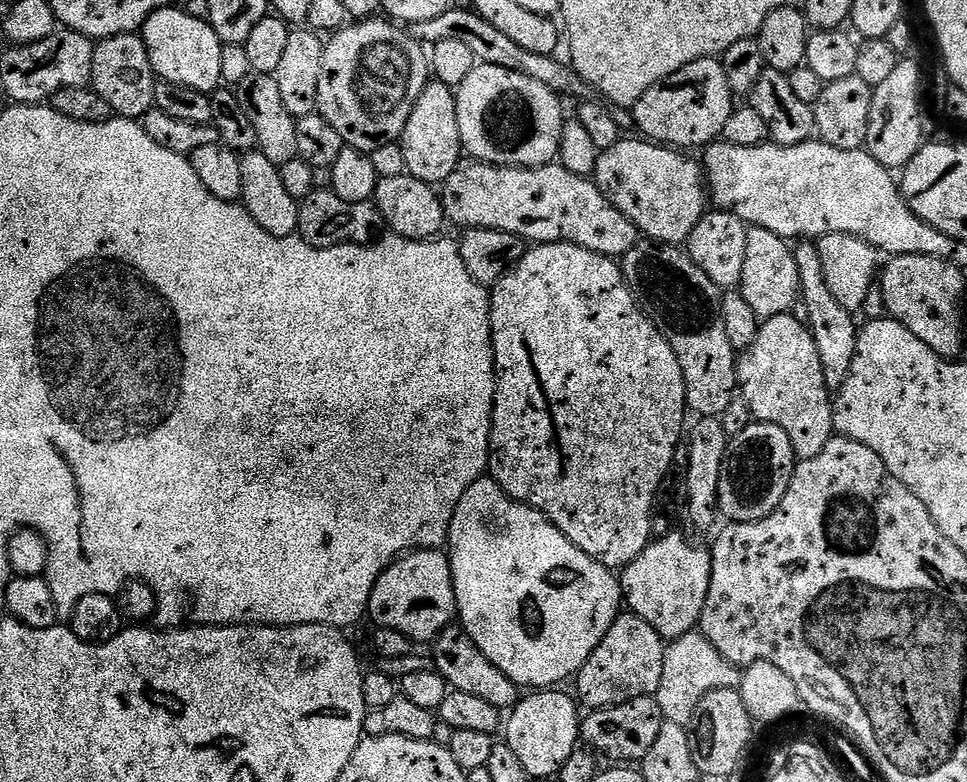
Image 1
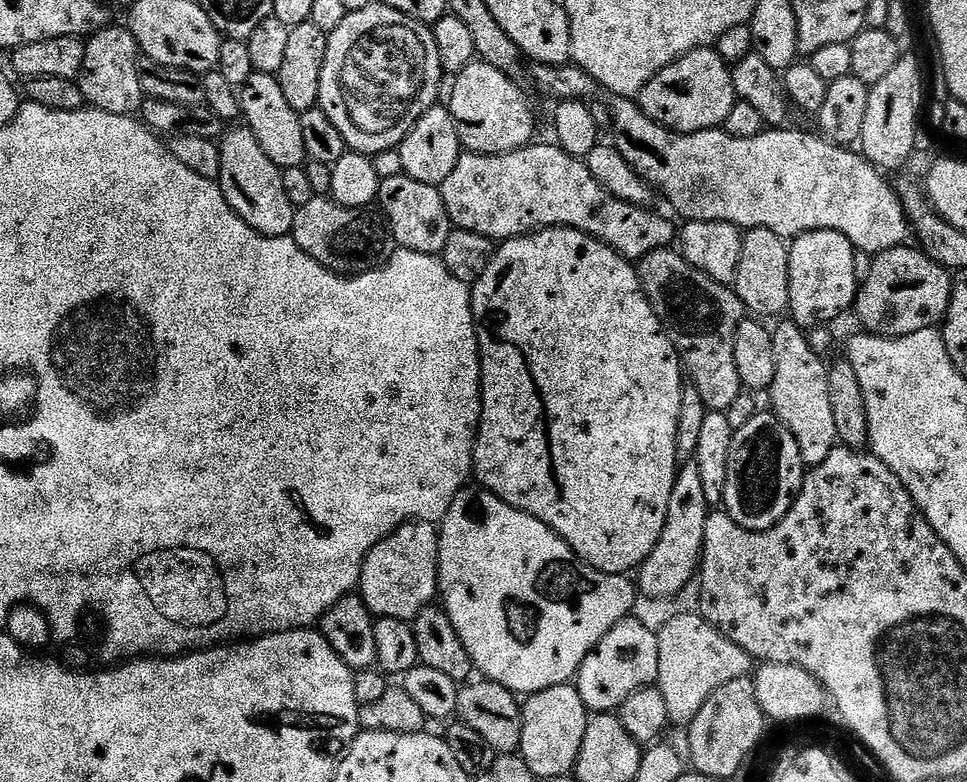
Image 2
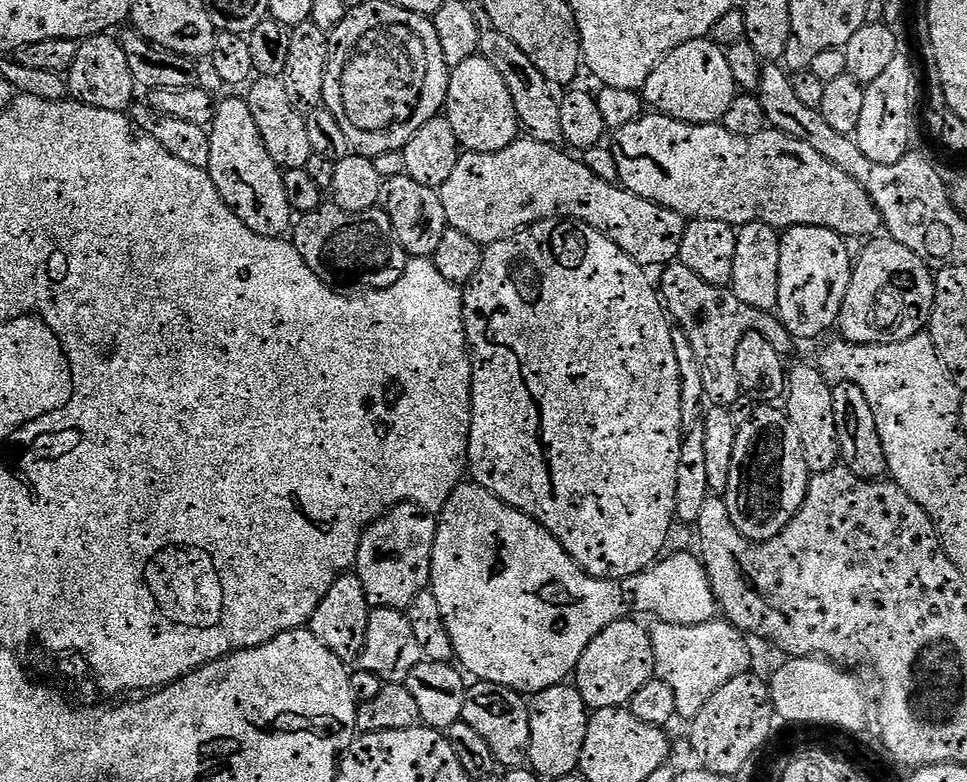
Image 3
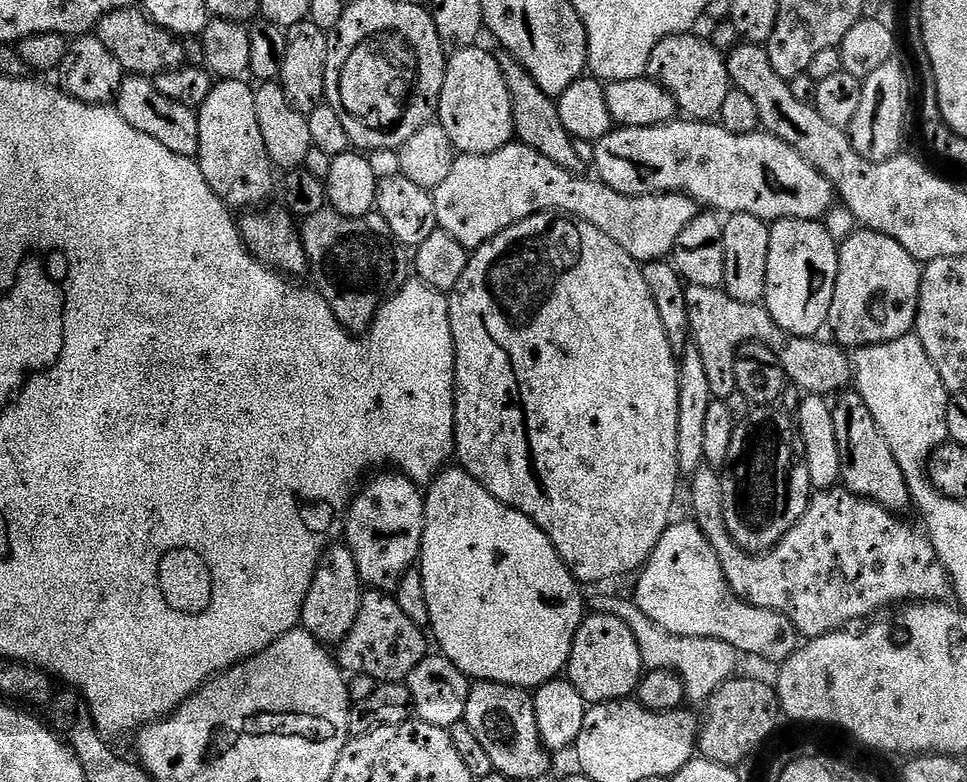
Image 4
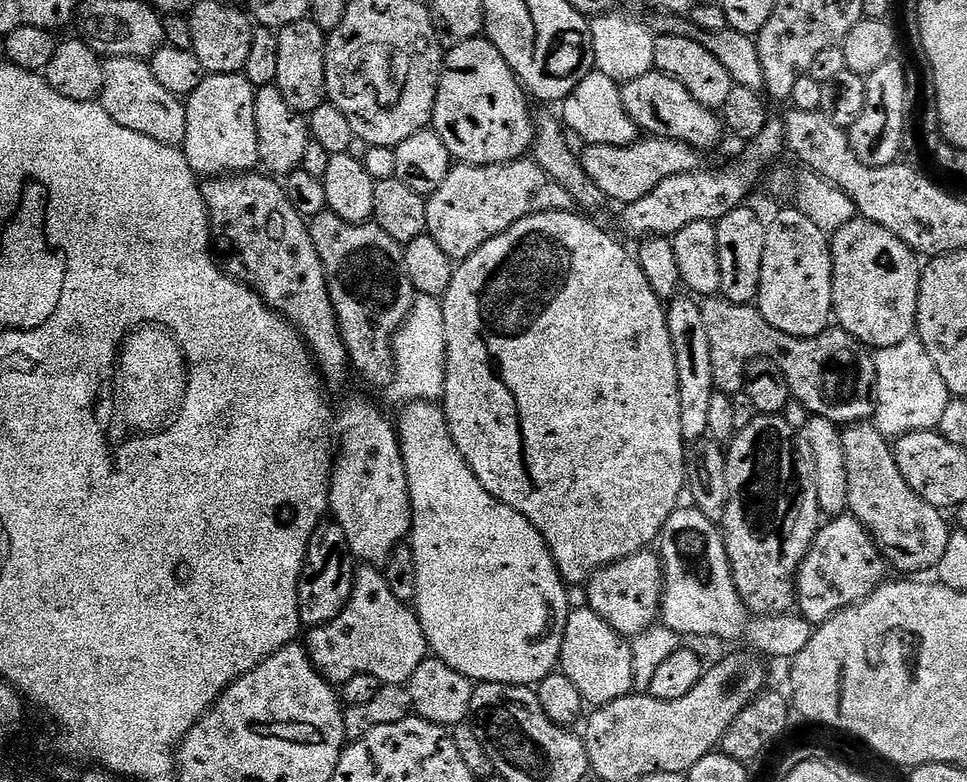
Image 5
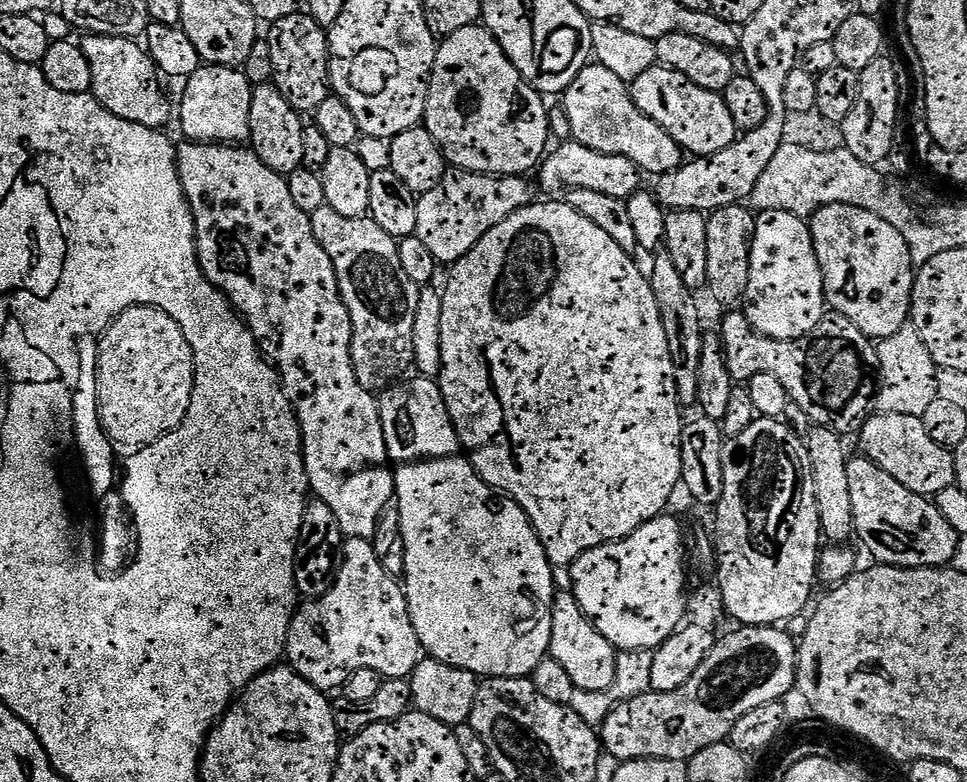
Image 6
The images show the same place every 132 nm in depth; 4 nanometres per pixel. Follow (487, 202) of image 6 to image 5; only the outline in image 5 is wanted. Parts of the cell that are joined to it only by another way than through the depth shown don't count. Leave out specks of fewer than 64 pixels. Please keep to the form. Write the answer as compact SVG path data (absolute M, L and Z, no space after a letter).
M531 158L511 160L505 164L457 163L446 174L442 186L426 200L426 234L445 251L453 262L463 262L473 256L481 246L514 226L522 218L543 212L570 212L574 205L570 194L558 186Z

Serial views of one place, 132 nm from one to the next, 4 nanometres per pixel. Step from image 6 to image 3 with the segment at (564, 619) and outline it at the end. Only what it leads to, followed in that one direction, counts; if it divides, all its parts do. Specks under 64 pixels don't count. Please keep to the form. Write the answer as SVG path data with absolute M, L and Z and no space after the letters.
M635 619L619 620L586 646L574 673L574 687L580 691L589 709L618 708L627 705L654 679L656 663L652 654L652 640L647 627L635 624Z

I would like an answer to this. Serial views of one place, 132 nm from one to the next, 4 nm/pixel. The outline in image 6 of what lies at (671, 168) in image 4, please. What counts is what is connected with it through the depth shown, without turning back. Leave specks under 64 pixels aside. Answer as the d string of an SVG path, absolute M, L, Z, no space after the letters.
M575 142L567 143L560 144L557 148L555 145L539 165L538 173L540 172L542 191L552 192L548 194L560 194L556 192L563 193L565 190L581 188L582 190L598 191L600 194L610 195L612 198L625 201L636 192L641 191L642 173L634 162L630 162L630 158L602 154L598 150L590 150Z

